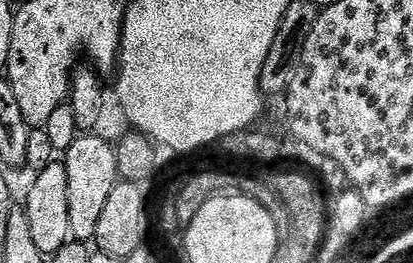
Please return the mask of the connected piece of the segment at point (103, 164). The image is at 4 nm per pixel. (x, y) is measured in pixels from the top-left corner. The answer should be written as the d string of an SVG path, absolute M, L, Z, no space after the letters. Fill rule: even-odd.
M97 132L82 133L75 140L75 144L71 144L71 148L63 154L67 168L67 205L71 235L76 241L86 244L96 239L103 208L119 181L114 143L109 143L99 135Z

